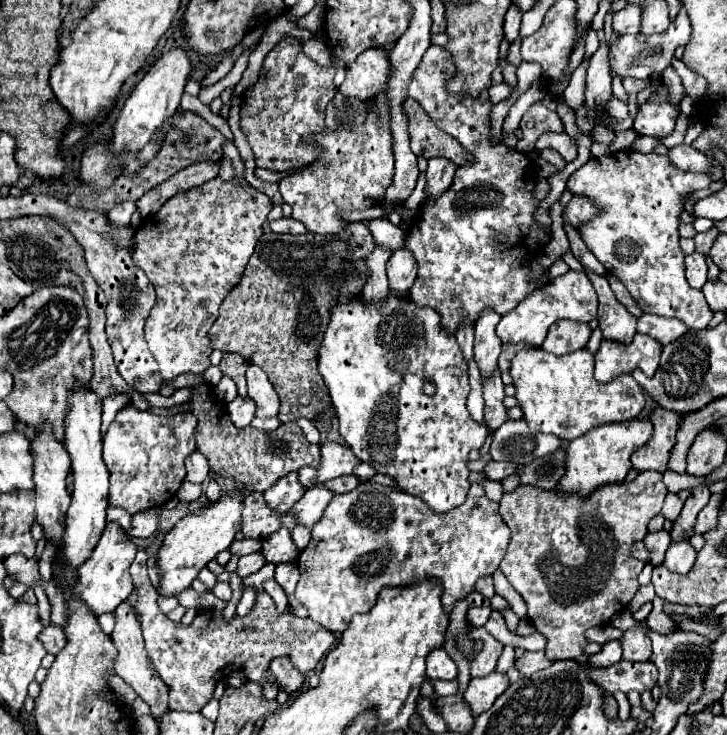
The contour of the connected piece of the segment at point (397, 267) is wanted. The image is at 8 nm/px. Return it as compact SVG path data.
M404 246L390 256L386 270L390 288L398 294L406 294L410 290L410 284L414 284L416 280L416 260Z

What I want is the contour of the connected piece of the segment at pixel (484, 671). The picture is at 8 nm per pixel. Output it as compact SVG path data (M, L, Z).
M472 628L469 637L484 642L484 648L472 660L472 678L488 676L496 668L496 660L502 654L504 646L496 638L492 638L492 635L486 632L486 628Z

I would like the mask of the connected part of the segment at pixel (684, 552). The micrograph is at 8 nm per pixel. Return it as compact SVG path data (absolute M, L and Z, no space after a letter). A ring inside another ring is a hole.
M688 540L670 544L666 558L664 558L664 566L678 574L688 574L692 570L694 562L696 562L696 550L692 548L692 544Z

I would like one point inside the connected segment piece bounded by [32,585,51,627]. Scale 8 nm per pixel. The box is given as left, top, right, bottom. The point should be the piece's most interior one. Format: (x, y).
(44, 607)

